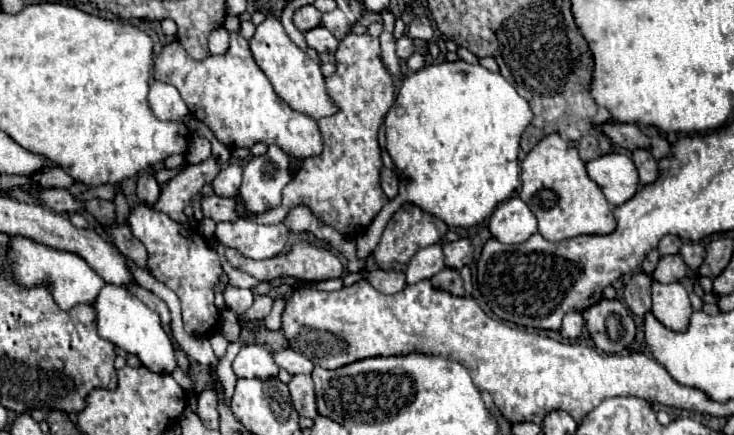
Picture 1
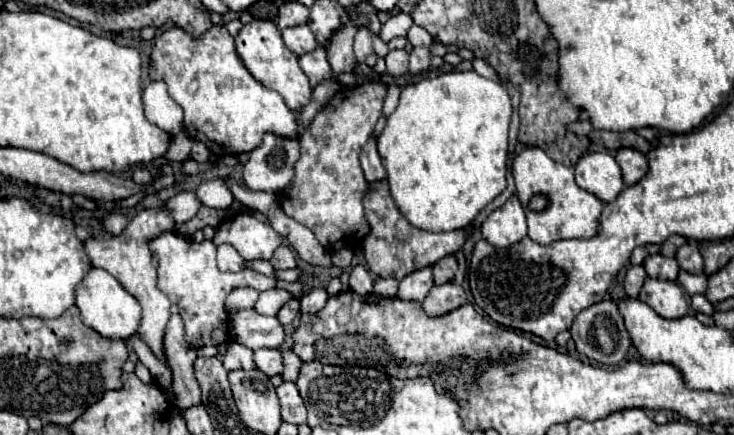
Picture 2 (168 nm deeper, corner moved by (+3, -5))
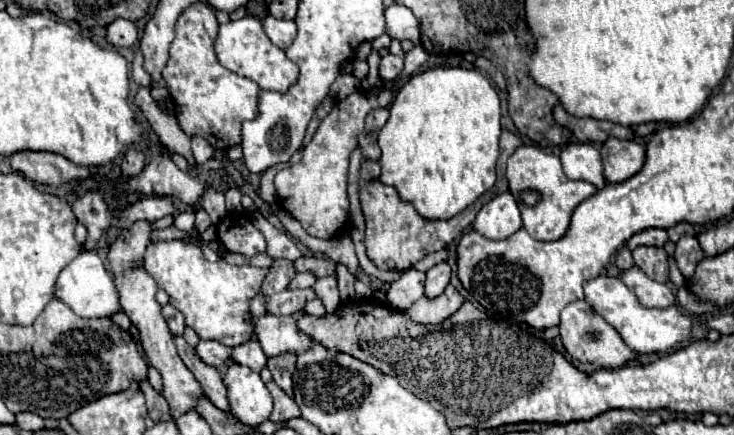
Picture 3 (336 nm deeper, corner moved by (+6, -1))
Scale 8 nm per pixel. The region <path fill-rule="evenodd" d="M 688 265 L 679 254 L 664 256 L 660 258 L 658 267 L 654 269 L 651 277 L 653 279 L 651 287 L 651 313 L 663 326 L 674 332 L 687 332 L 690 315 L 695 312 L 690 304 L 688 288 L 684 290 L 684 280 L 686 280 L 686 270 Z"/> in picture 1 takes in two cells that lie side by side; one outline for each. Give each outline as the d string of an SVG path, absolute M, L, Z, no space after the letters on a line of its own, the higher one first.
M679 254L664 256L660 258L658 267L654 269L651 277L653 281L661 282L661 284L684 282L688 267Z
M653 281L651 287L651 313L674 332L687 332L690 315L695 312L690 304L689 290L684 290L684 285L684 282L661 284Z

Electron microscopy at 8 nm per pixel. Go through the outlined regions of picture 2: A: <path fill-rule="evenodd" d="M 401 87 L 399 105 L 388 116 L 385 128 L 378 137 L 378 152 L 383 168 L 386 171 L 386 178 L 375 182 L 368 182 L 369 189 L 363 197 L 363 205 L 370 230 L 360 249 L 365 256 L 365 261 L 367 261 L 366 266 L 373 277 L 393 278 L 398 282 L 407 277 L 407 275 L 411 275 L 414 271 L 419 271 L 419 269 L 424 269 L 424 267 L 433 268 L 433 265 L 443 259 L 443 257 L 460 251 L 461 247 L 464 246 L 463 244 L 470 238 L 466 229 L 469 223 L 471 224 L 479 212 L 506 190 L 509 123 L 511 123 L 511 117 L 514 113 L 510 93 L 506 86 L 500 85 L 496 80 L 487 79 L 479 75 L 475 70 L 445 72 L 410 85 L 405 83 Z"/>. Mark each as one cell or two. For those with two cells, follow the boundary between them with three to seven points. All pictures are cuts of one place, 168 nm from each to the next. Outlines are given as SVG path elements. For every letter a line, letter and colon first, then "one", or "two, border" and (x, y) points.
A: two, border (386, 178), (394, 204), (414, 226), (431, 231), (465, 228)

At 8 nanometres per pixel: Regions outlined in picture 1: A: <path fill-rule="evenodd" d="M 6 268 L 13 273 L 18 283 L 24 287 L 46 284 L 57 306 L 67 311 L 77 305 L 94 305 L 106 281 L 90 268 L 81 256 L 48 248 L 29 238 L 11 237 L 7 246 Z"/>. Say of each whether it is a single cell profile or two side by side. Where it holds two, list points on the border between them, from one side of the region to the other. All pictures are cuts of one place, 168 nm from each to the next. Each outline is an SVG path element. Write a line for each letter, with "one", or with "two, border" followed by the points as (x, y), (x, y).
A: one

